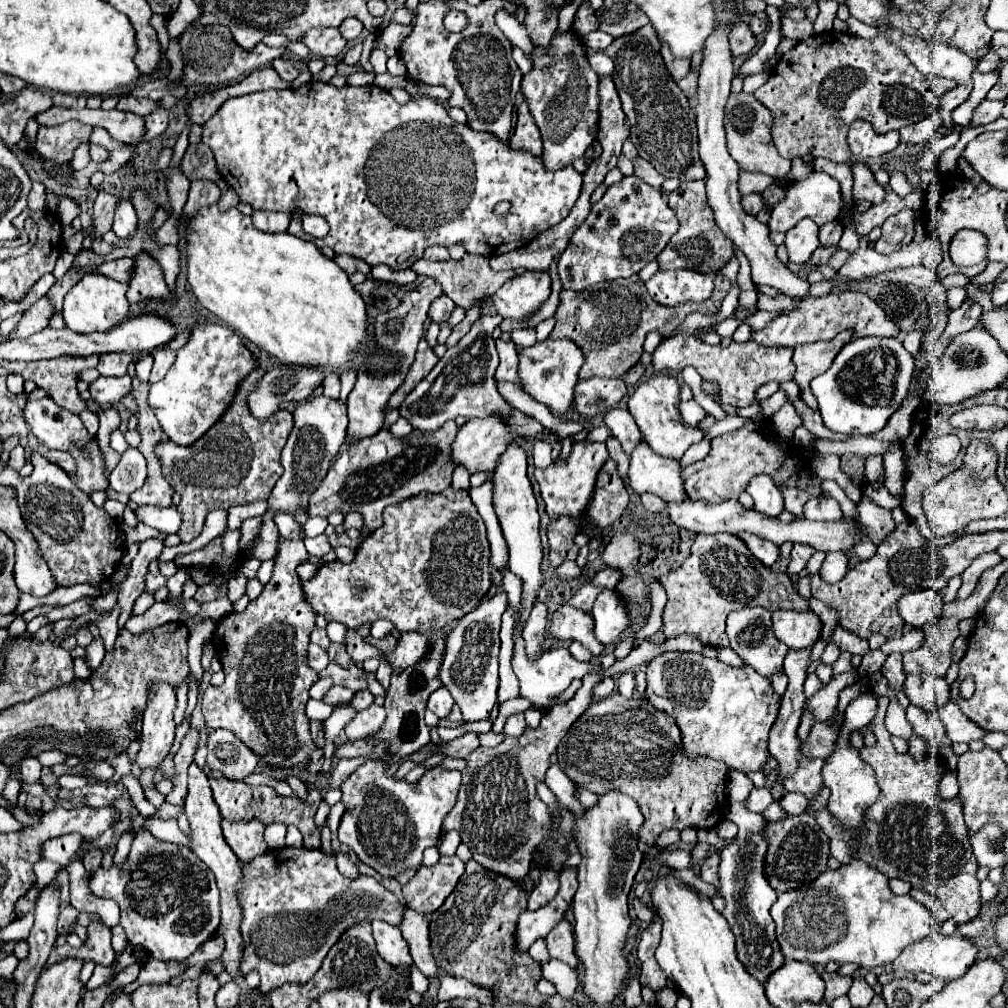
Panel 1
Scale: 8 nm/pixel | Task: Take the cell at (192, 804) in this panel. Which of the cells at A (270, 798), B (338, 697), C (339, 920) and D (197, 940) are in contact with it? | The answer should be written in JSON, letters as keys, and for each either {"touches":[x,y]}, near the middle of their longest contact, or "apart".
{"A":{"touches":[212,797]},"B":"apart","C":{"touches":[239,916]},"D":{"touches":[215,883]}}

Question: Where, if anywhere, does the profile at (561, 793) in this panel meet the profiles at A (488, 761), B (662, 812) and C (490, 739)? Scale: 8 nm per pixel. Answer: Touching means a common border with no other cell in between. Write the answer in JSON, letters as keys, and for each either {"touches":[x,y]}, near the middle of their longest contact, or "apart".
{"A":{"touches":[546,771]},"B":{"touches":[566,775]},"C":"apart"}

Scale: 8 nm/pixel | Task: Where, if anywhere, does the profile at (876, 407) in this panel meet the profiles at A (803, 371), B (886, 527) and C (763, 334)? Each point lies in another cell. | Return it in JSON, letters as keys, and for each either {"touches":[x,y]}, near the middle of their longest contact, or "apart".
{"A":{"touches":[825,372]},"B":"apart","C":{"touches":[876,336]}}

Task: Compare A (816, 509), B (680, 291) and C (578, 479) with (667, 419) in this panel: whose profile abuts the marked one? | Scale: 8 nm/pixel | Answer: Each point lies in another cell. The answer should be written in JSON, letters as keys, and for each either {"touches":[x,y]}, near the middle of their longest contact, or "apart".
{"A":"apart","B":"apart","C":"apart"}

